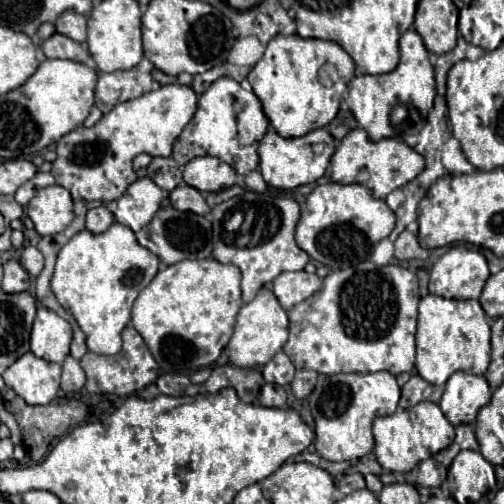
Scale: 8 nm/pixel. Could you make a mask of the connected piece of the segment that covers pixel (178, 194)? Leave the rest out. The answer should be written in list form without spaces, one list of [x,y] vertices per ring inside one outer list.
[[[179,186],[171,194],[171,206],[181,212],[195,212],[195,214],[209,214],[209,204],[205,202],[203,194],[191,186]]]

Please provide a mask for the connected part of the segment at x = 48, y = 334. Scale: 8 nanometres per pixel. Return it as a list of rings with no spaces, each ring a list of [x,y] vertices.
[[[39,308],[31,330],[31,352],[47,362],[63,364],[73,340],[71,324],[57,312]]]

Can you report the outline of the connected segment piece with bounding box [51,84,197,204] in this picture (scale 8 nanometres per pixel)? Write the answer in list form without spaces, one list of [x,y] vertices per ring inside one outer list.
[[[167,84],[135,100],[117,104],[93,128],[79,126],[57,142],[57,160],[51,174],[59,186],[71,192],[73,200],[113,202],[137,180],[131,168],[133,158],[143,152],[149,156],[171,156],[173,142],[195,112],[197,94],[191,86],[181,84]]]

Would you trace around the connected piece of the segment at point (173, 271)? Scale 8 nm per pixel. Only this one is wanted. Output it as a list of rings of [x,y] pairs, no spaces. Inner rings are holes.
[[[215,258],[169,266],[159,260],[159,272],[137,296],[127,324],[133,324],[143,336],[161,370],[191,374],[217,362],[233,334],[241,304],[241,270],[237,266],[221,264]]]

